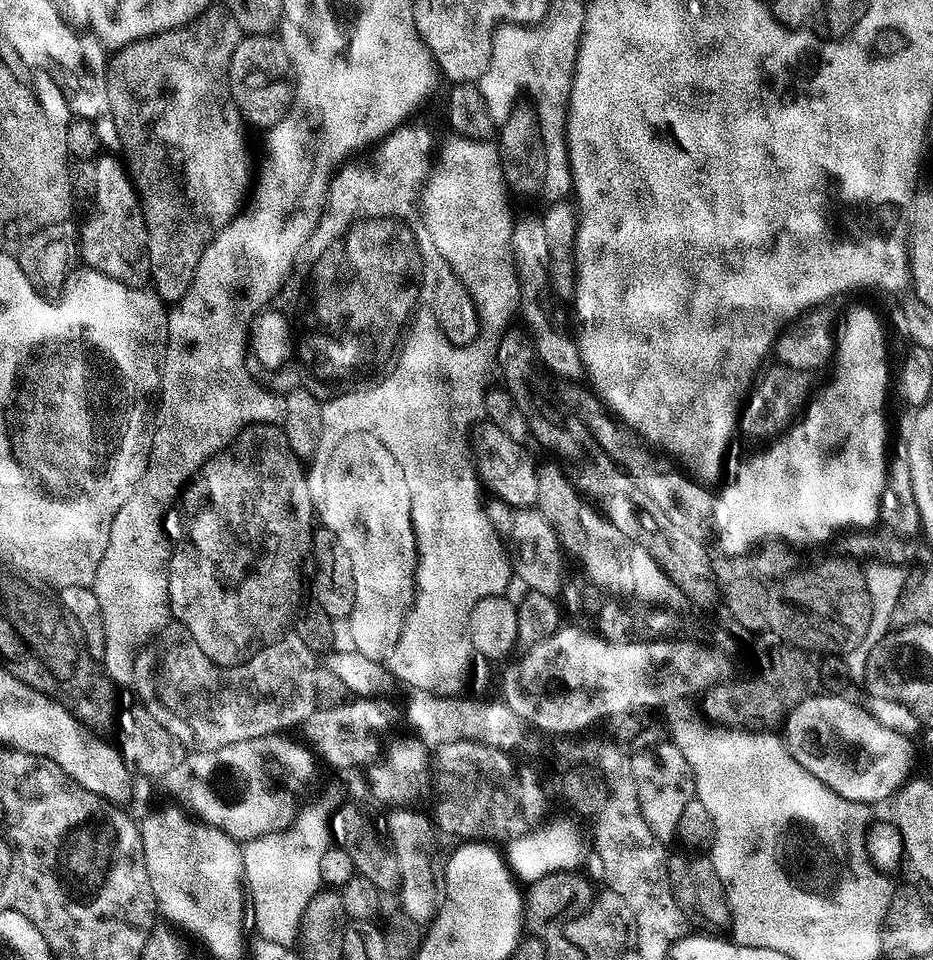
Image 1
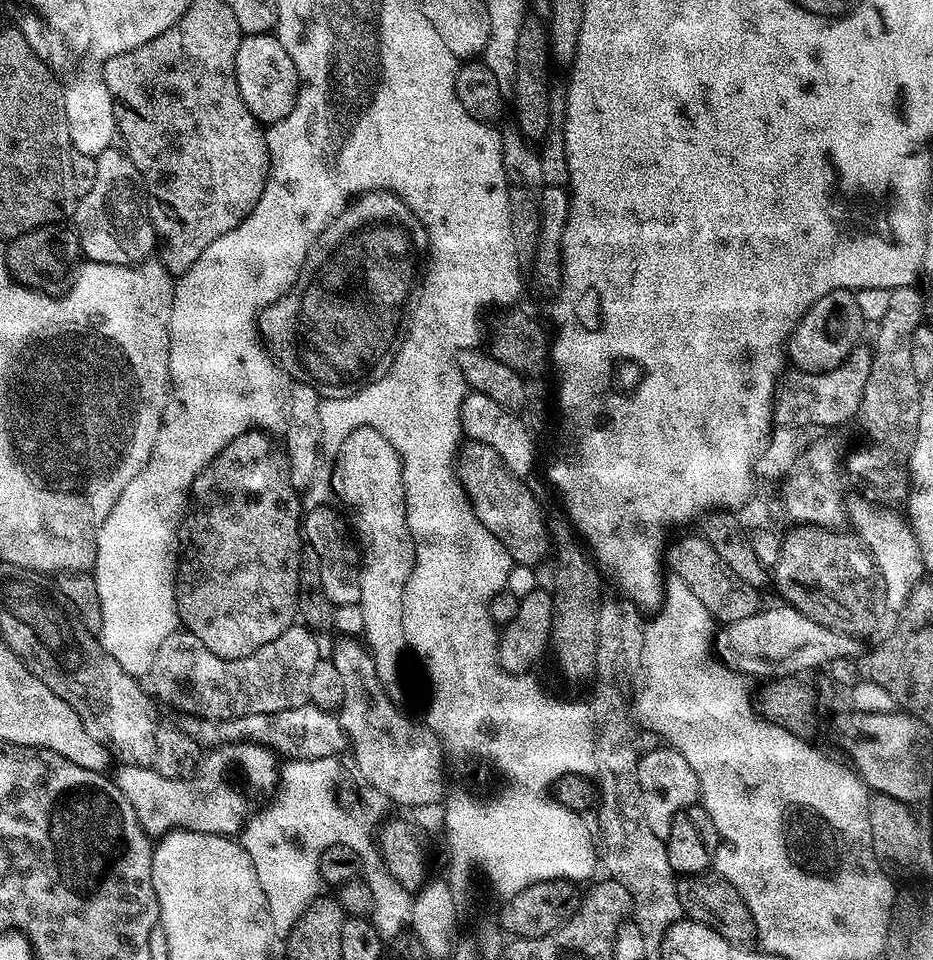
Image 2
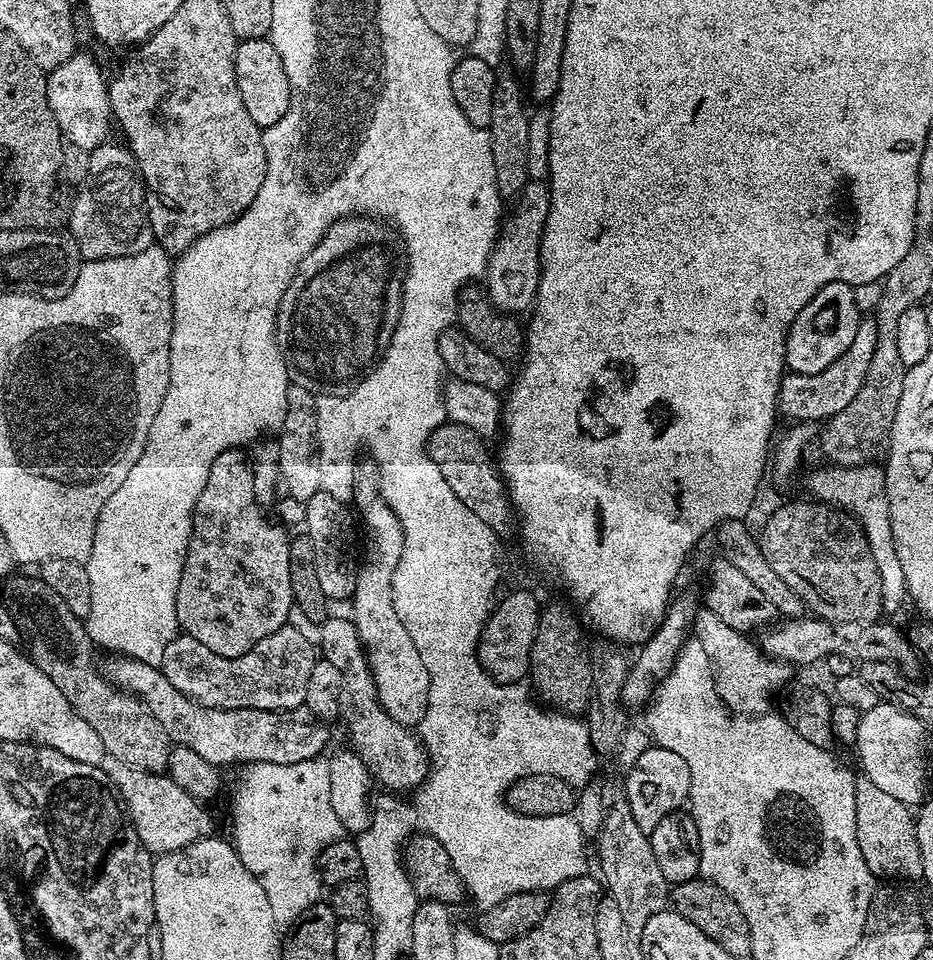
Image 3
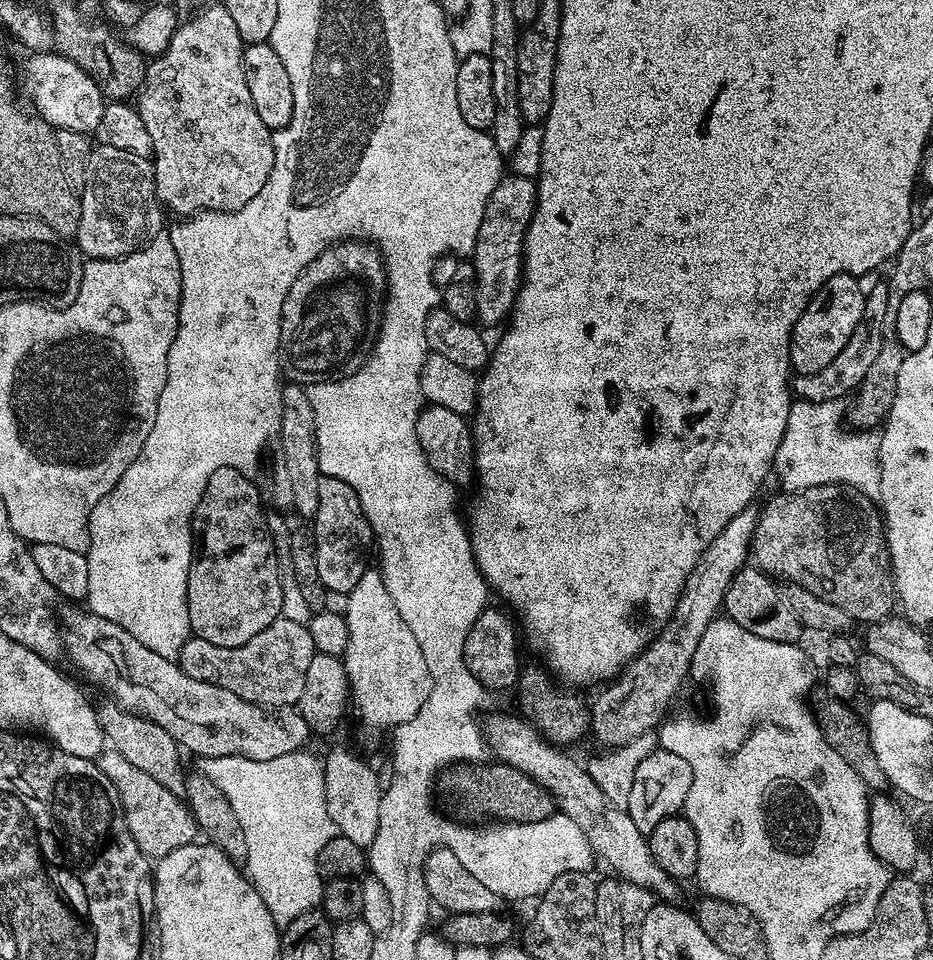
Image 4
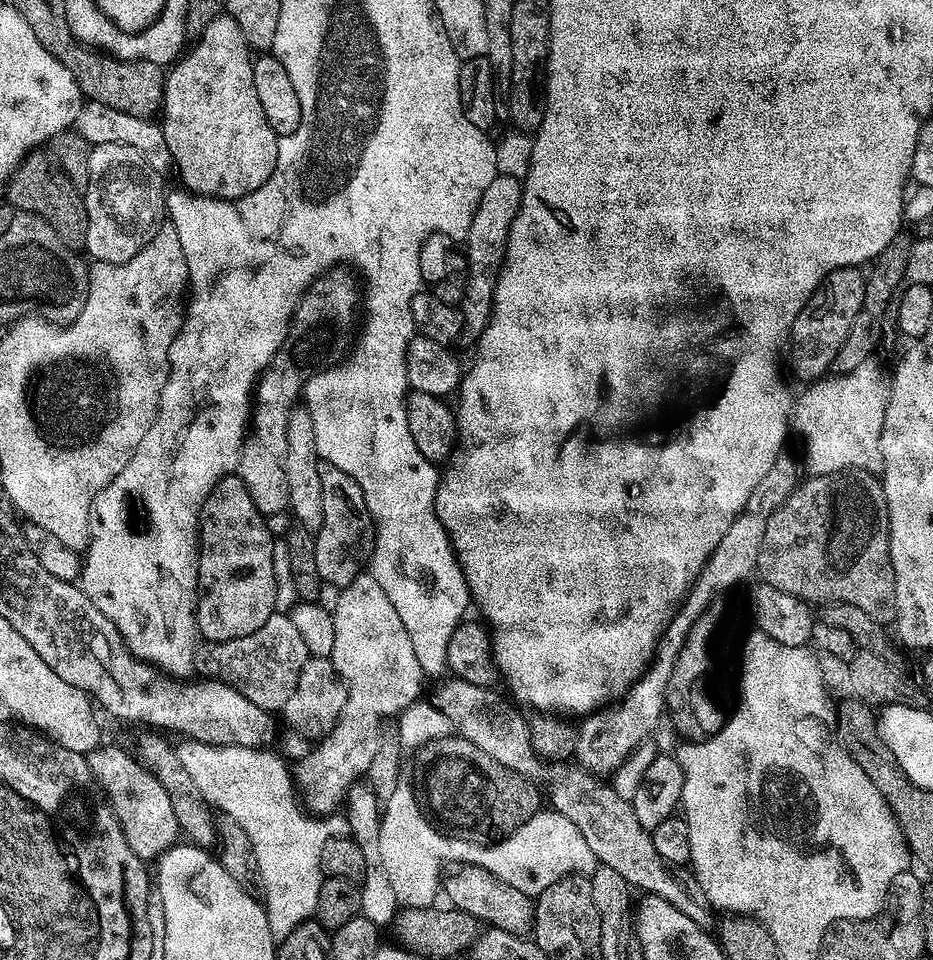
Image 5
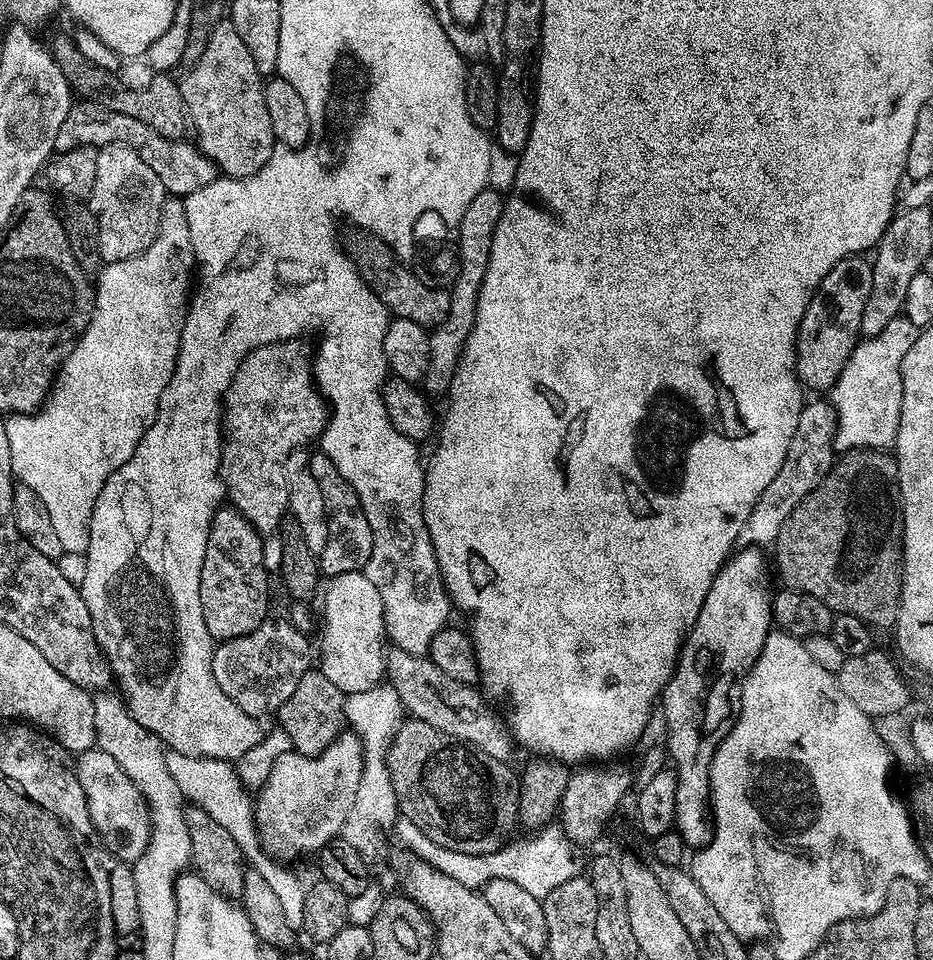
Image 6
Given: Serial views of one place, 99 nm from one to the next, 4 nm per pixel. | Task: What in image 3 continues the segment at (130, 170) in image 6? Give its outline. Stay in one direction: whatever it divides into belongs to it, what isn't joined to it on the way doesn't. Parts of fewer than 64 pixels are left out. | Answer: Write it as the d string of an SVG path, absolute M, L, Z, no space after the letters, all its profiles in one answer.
M105 142L91 149L86 160L88 173L84 176L84 189L81 190L70 204L70 235L75 240L81 257L84 260L105 260L138 254L154 243L152 227L148 221L148 205L146 203L146 189L144 176L140 167L136 165L131 151L127 147Z

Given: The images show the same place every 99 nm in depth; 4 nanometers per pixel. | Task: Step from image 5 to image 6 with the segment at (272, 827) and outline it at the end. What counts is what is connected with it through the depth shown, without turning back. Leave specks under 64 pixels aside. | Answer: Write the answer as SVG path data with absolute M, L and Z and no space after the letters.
M169 749L165 753L166 766L174 782L178 782L178 790L182 790L185 801L189 805L206 810L214 822L220 823L225 830L230 830L230 838L238 842L245 861L266 878L266 882L274 889L278 903L282 905L282 914L286 914L286 922L293 930L303 929L304 926L304 894L305 881L300 881L292 872L283 868L283 863L275 864L264 853L265 845L256 827L256 809L249 789L244 787L235 767L226 760L208 759L205 756L182 754L180 751Z

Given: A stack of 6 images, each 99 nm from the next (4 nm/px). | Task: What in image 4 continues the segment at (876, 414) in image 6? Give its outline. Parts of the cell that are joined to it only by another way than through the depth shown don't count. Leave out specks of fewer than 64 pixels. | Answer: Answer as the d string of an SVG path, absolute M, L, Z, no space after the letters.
M799 400L788 409L786 430L774 461L774 476L780 479L785 493L827 484L845 485L864 498L875 497L879 493L880 441L872 434L844 436L844 428L840 425L844 416L846 420L845 405L839 400L817 404Z

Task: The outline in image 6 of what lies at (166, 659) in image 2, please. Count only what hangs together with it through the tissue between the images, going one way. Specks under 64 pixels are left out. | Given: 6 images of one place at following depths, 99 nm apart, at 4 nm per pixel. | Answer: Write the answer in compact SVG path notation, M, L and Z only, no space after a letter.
M269 618L250 634L215 645L212 654L214 682L222 686L222 694L230 698L246 714L264 718L267 712L275 713L294 694L302 674L310 671L314 648L308 645L309 637L298 631L288 618Z

